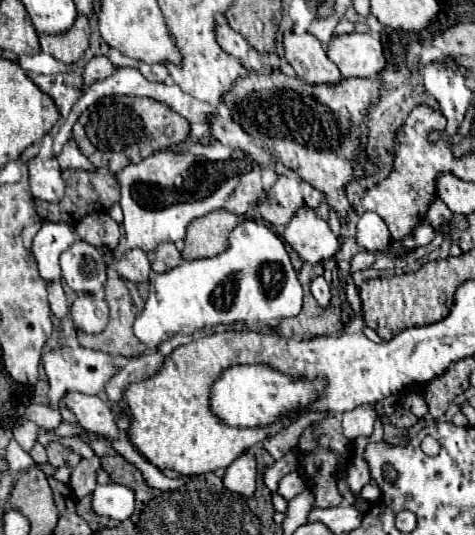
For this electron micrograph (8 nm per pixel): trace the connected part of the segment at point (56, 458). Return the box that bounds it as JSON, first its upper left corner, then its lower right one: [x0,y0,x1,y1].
[46,441,64,467]

